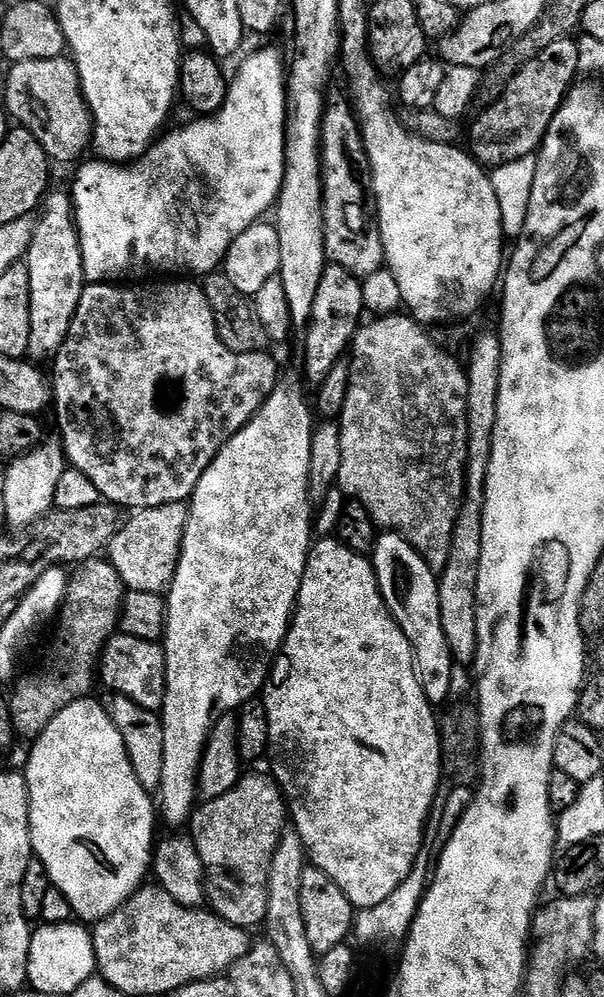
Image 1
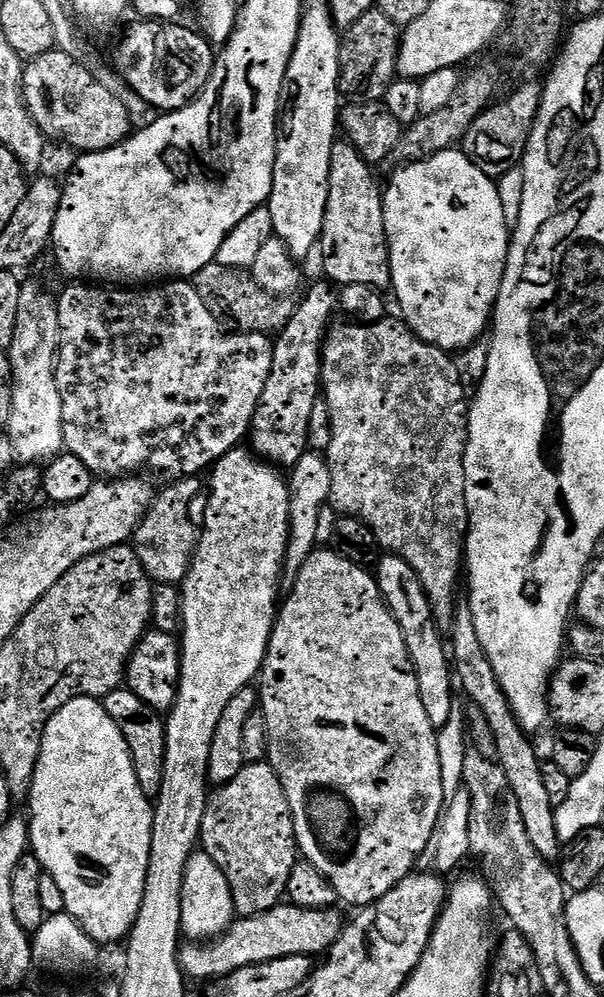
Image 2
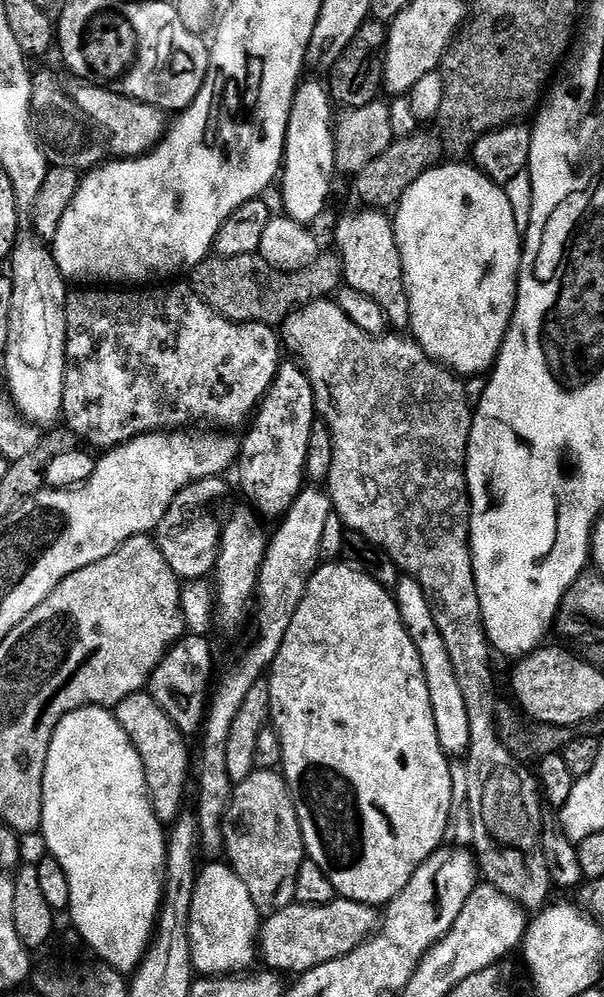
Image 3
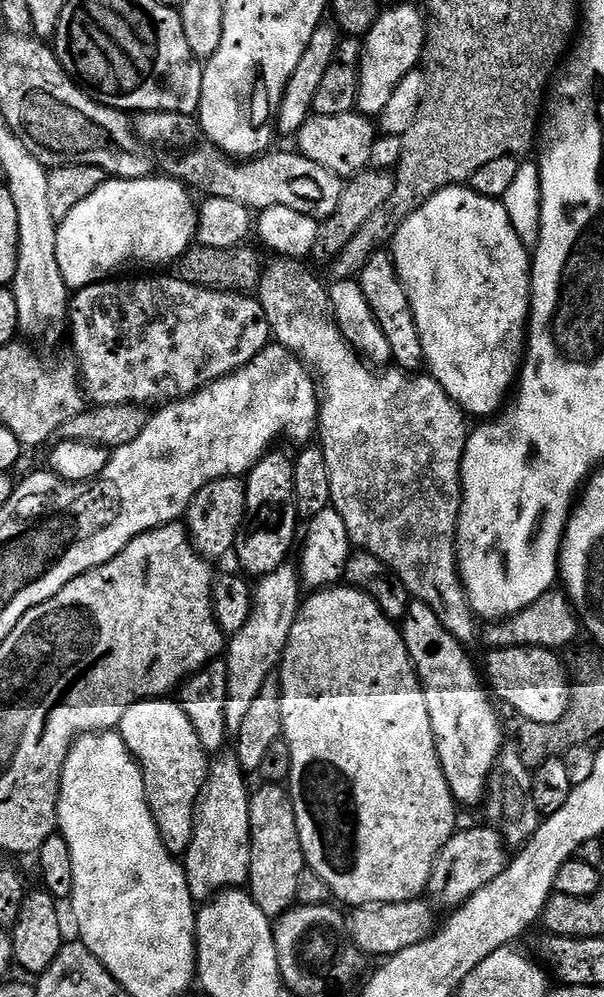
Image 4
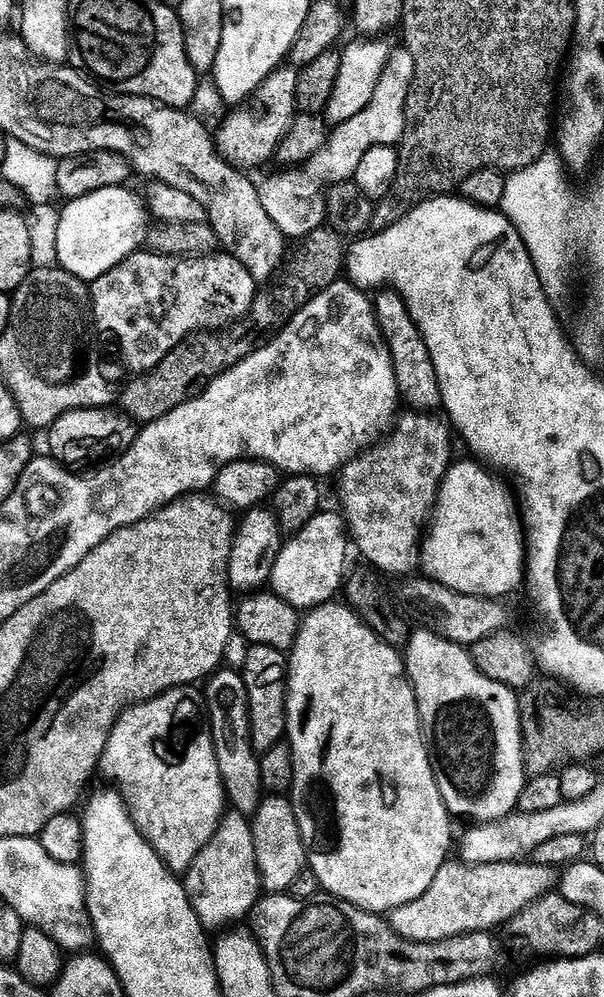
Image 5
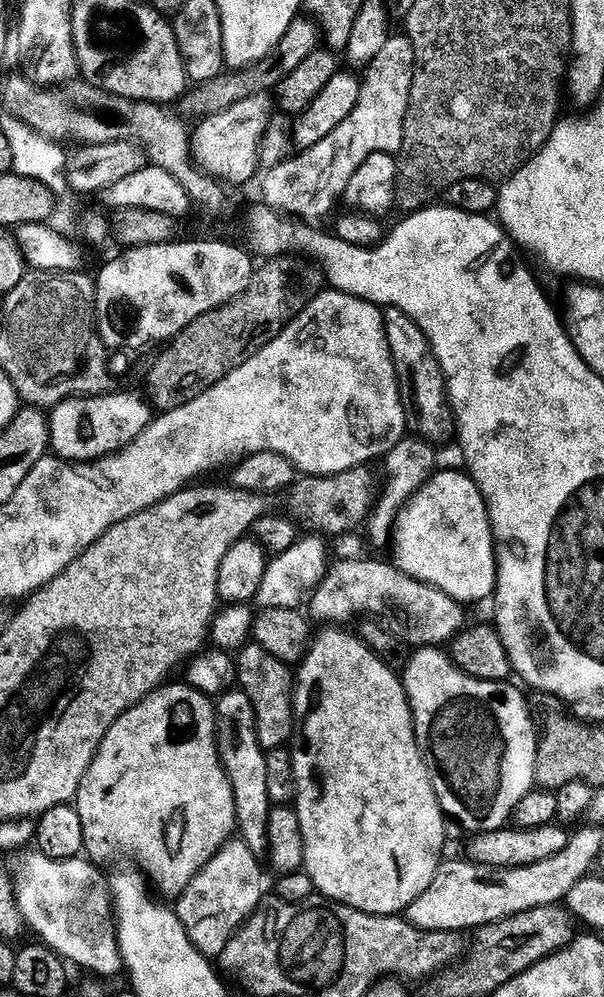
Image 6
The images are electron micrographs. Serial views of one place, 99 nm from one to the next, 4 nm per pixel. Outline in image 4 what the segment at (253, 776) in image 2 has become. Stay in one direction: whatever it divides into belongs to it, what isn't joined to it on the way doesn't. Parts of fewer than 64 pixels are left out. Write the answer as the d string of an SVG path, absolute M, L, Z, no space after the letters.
M276 782L261 785L257 792L255 789L251 793L248 806L252 827L252 861L248 867L247 887L254 903L269 918L279 918L297 903L299 878L306 869L306 861L287 787Z

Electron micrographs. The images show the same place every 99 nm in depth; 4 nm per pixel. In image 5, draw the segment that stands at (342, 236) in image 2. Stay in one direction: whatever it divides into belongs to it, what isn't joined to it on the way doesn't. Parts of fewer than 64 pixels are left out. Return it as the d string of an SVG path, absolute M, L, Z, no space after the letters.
M380 290L375 293L374 307L380 332L384 335L386 346L393 359L396 385L400 391L400 400L408 403L412 410L436 410L441 407L438 374L434 370L434 362L430 358L430 350L424 341L424 335L414 322L408 309L408 303L395 290Z

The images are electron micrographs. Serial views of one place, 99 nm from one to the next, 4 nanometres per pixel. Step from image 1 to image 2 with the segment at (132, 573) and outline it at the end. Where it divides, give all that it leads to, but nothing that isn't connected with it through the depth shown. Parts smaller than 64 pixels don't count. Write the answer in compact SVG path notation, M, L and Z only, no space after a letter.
M196 478L177 479L173 488L166 489L157 501L153 501L134 533L136 557L157 585L179 585L189 573L184 568L184 548L176 552L176 536L188 536L188 540L192 540L193 532L198 530L197 525L188 517L188 511L192 508L192 498L200 492L200 482Z

